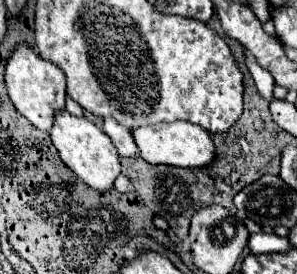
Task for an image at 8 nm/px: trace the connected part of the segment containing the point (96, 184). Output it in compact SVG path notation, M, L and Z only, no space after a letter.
M64 111L60 113L60 117L56 117L56 125L52 127L50 137L64 165L76 177L80 177L82 183L100 193L106 193L114 187L114 181L120 175L120 157L110 137L102 129L98 129L92 121L88 121L86 117L74 117L68 111Z

